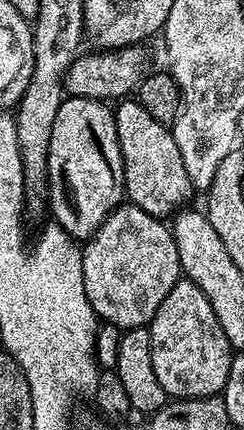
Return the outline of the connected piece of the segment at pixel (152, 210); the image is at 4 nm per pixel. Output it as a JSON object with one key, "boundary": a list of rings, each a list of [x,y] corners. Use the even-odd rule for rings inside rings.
{"boundary":[[[120,100],[114,106],[114,146],[120,149],[127,201],[150,216],[164,220],[185,205],[194,187],[186,174],[182,153],[165,123],[154,120],[139,100]]]}

